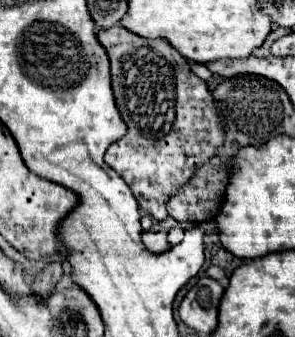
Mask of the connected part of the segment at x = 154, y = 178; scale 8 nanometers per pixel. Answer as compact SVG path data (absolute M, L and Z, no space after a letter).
M112 26L98 32L100 44L106 48L110 56L112 66L112 86L114 96L118 102L118 110L128 124L128 132L122 140L114 142L106 150L106 164L114 168L126 184L132 188L140 208L150 214L156 220L166 218L166 204L168 200L196 174L198 166L206 164L210 158L216 156L216 152L224 146L226 132L220 124L220 116L216 110L216 102L212 98L212 92L208 90L206 82L200 80L192 70L186 58L178 54L170 46L170 42L162 38L142 38L124 26Z

